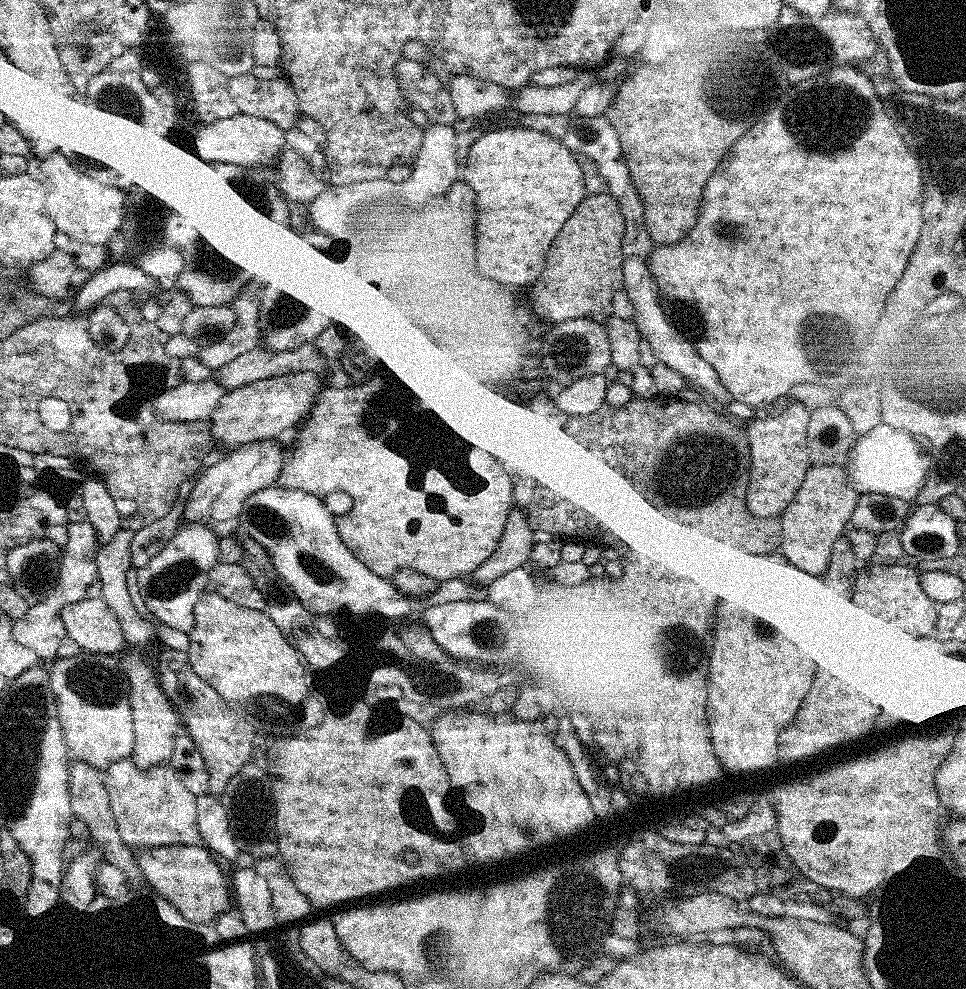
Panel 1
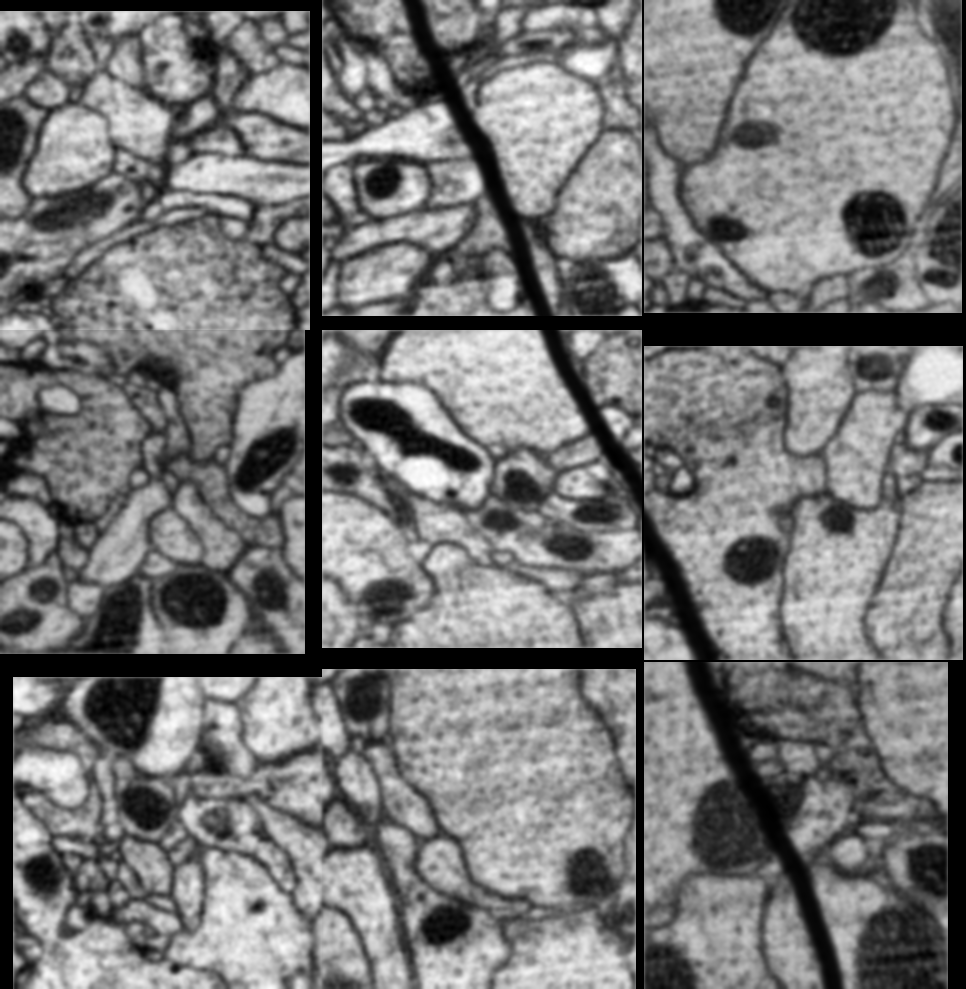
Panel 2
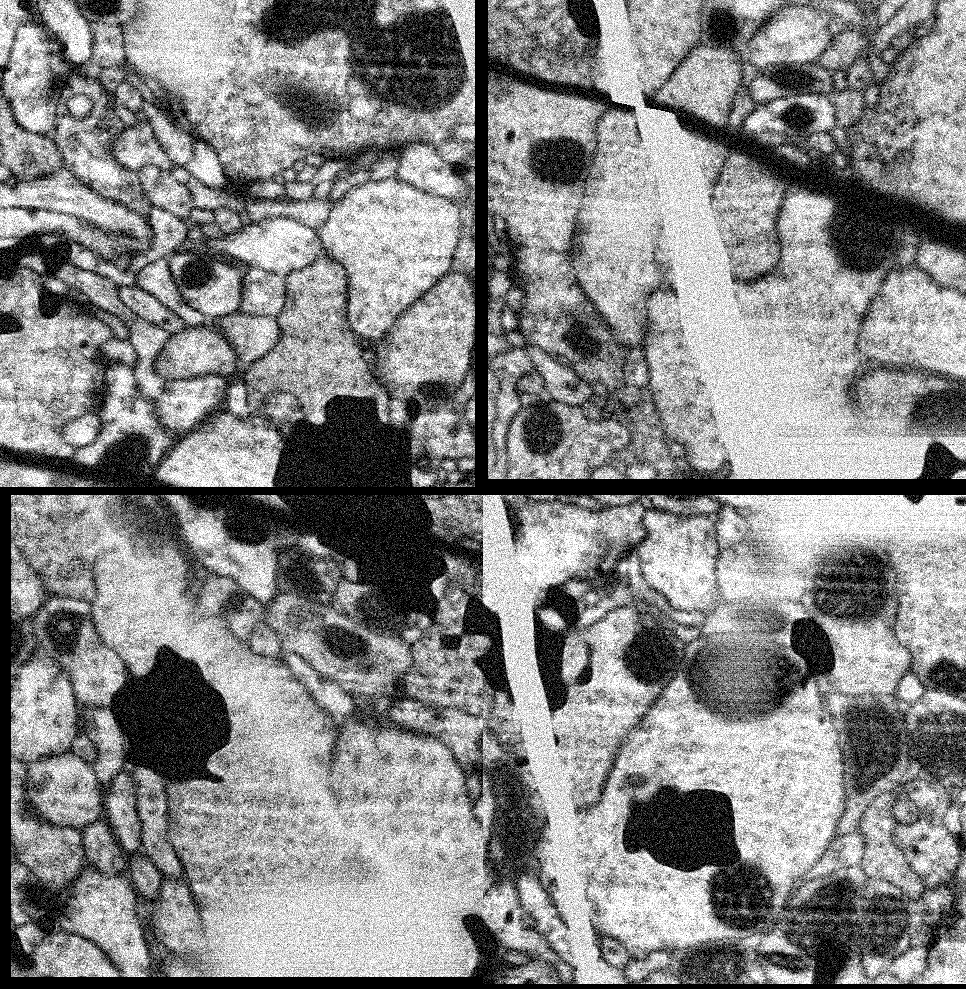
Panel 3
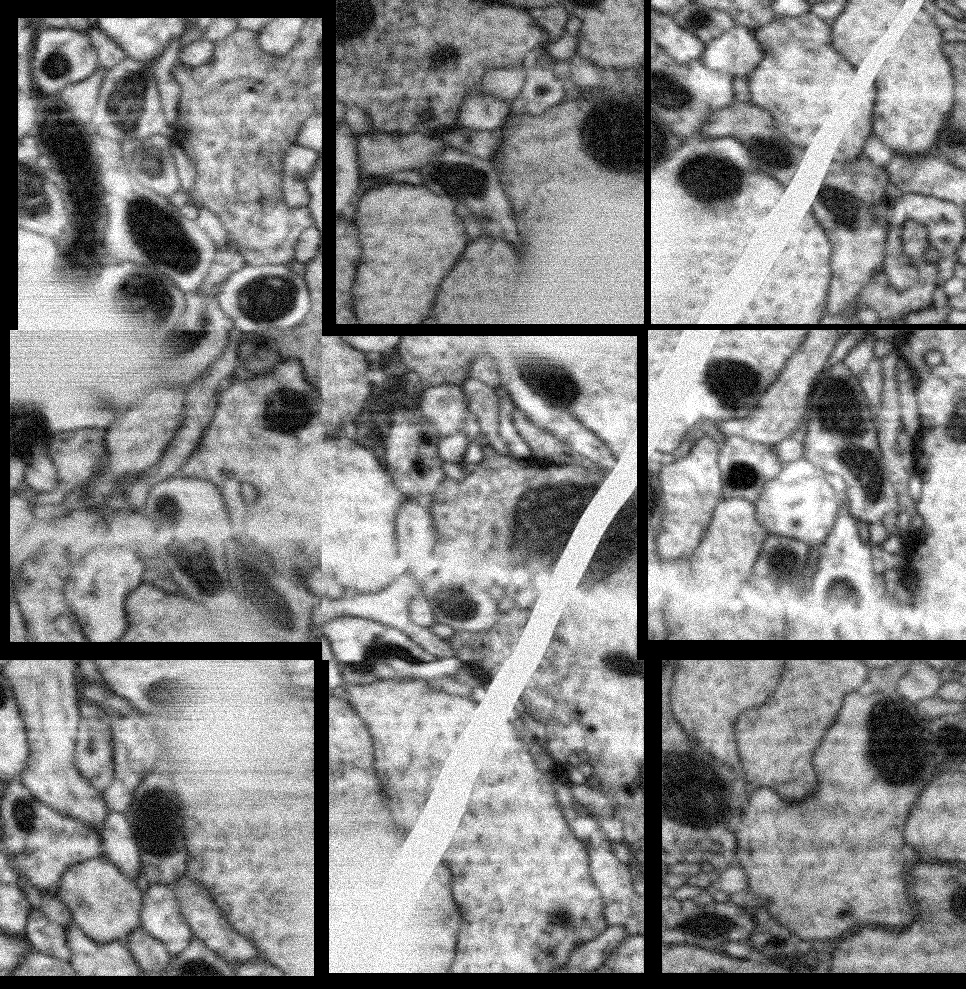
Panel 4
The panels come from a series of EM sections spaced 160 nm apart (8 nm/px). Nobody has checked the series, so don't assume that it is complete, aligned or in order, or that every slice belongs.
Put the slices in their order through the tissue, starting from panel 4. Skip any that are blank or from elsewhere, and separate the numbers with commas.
4, 1, 2, 3

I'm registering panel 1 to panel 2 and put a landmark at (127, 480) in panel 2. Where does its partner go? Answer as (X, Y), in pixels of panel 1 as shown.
(48, 564)

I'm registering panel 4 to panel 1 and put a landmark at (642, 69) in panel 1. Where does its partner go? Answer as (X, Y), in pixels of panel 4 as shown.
(527, 128)

